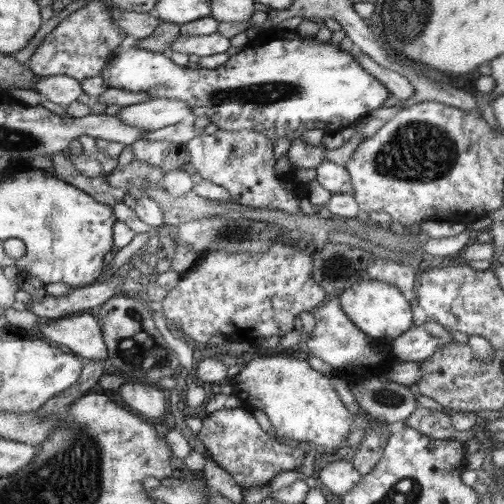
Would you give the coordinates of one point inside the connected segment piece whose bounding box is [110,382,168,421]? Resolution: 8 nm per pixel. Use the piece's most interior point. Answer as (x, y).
(148, 401)

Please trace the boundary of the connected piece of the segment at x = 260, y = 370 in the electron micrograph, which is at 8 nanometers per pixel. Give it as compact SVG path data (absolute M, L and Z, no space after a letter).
M259 352L247 357L242 365L242 370L230 380L233 386L233 395L237 396L245 407L249 409L262 410L268 416L275 430L278 442L285 442L286 439L319 445L331 451L336 451L344 446L348 432L352 428L352 412L346 410L344 402L336 394L336 389L330 386L330 378L312 370L306 360L296 360L290 357L289 352L280 352L279 355L264 355Z

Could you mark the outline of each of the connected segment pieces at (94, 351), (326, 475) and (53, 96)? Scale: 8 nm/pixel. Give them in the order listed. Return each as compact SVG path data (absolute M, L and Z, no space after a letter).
M90 313L49 320L40 326L40 332L44 338L62 345L83 361L105 360L108 357L108 344L101 323Z
M332 462L322 466L320 474L316 476L328 488L330 494L342 497L350 493L354 486L361 482L362 475L352 467L350 462Z
M54 75L38 77L34 91L39 93L43 100L67 106L78 101L84 94L81 82L78 79L70 78L70 75Z

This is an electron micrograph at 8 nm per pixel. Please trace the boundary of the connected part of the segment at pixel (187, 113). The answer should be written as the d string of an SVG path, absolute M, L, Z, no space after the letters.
M151 99L148 102L125 106L117 117L128 126L153 131L191 120L191 110L182 100Z

